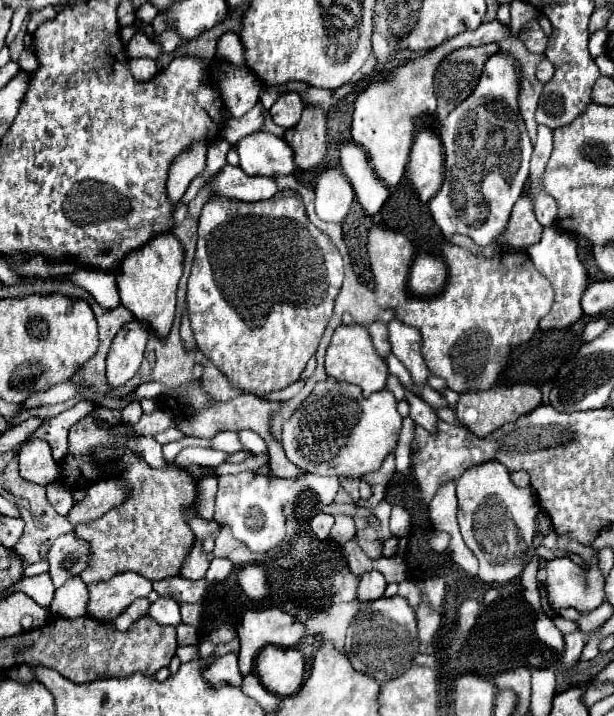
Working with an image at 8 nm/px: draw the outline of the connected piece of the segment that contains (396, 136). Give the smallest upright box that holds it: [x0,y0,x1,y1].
[351,20,511,188]

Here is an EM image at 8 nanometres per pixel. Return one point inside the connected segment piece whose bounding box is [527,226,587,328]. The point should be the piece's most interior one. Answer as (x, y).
(555, 255)

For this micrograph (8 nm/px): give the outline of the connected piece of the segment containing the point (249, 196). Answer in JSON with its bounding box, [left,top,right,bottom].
[209,164,277,202]

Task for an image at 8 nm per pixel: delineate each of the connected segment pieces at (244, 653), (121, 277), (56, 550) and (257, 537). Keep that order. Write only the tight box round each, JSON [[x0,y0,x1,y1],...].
[[237,608,305,674],[117,232,183,338],[47,534,89,588],[215,472,339,552]]

